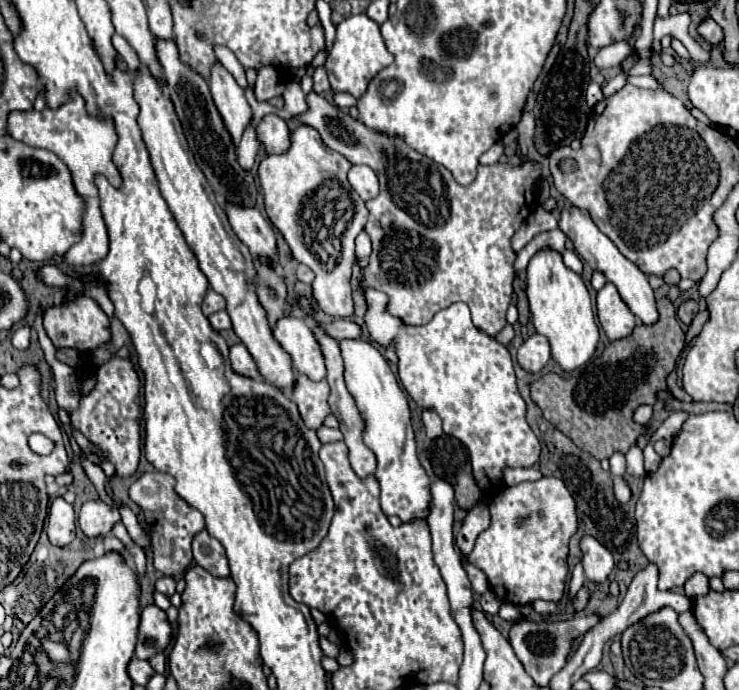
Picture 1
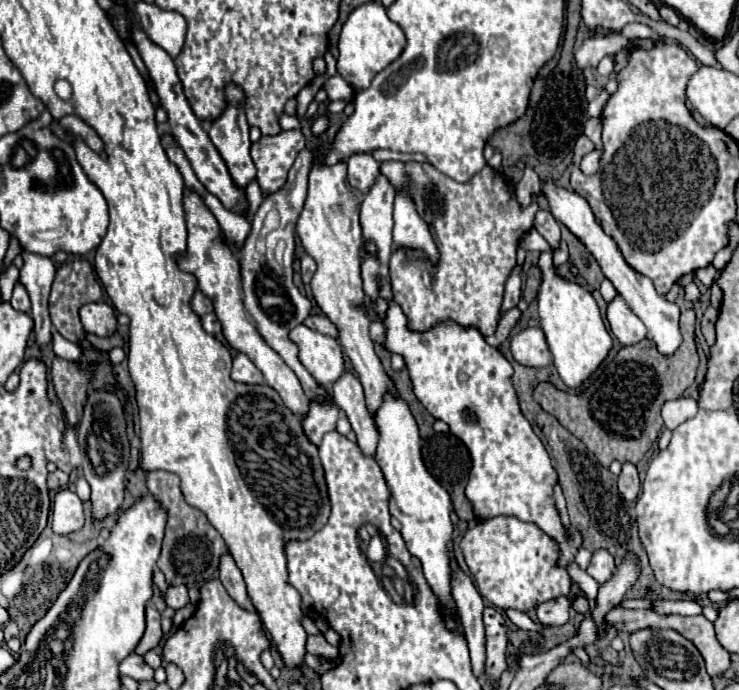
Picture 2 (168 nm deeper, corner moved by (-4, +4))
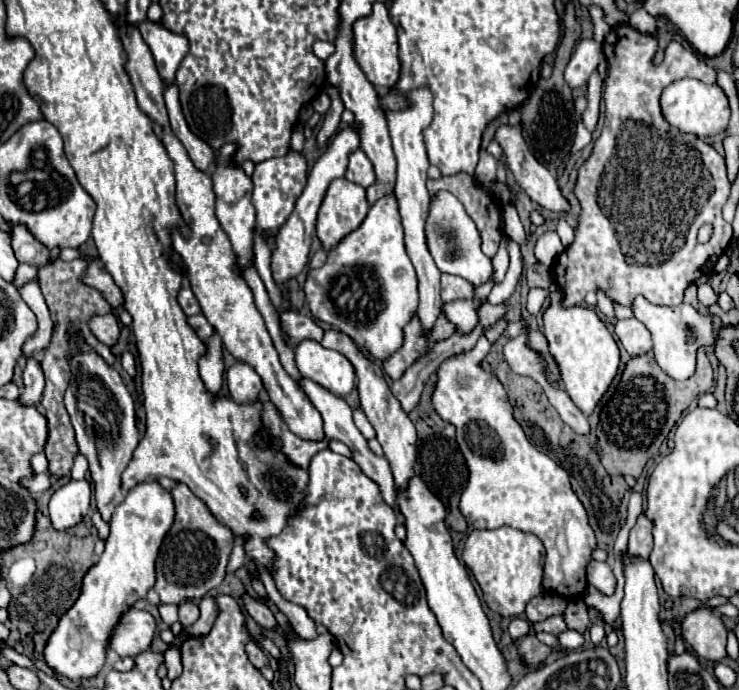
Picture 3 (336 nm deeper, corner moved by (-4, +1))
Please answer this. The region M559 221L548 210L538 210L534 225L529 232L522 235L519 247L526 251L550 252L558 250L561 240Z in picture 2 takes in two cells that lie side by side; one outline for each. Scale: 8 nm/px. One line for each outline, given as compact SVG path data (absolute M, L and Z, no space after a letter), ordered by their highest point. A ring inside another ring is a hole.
M538 210L535 215L533 228L540 233L552 249L558 250L559 241L561 240L561 230L558 226L559 221L548 210Z
M531 228L529 232L526 232L526 234L522 235L522 239L519 241L519 247L524 248L526 251L535 251L541 253L554 252L552 247L550 247L550 244L546 242L546 239L544 239L535 228Z

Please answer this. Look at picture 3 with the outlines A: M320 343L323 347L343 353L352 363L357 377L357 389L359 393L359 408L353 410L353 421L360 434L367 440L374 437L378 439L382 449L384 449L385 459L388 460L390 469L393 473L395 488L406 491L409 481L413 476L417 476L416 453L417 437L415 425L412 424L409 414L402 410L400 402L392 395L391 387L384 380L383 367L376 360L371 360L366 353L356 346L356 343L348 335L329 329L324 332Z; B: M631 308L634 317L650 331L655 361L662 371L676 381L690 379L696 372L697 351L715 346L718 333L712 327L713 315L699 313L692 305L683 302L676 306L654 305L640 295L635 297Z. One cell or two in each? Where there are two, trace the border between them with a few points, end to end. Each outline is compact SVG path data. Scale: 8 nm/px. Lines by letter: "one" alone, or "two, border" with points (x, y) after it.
A: two, border (359, 408), (373, 428), (375, 436)
B: one

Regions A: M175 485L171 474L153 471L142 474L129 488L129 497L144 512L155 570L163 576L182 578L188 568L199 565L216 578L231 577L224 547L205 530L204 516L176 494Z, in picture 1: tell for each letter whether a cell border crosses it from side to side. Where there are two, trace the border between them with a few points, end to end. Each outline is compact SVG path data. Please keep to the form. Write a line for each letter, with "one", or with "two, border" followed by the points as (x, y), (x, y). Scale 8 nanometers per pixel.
A: two, border (204, 530), (202, 529), (192, 539), (190, 545), (195, 564)

